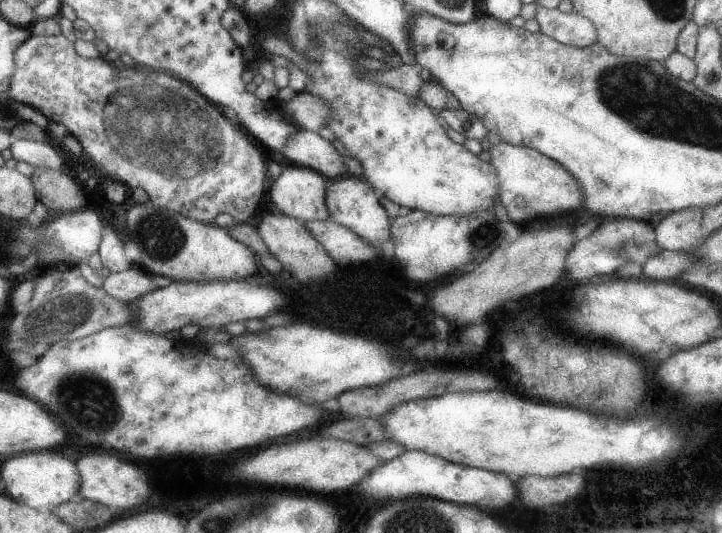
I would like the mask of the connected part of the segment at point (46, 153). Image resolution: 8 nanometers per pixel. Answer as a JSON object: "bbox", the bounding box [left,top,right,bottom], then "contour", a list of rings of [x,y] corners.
{"bbox":[8,138,63,170],"contour":[[[15,138],[8,149],[15,161],[26,162],[34,168],[57,170],[63,166],[59,152],[53,148],[53,144],[47,141],[17,140]]]}

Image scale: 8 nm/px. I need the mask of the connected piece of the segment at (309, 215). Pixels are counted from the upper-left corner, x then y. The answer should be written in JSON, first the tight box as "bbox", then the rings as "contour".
{"bbox":[269,164,330,221],"contour":[[[287,164],[275,180],[269,180],[271,203],[297,220],[324,221],[330,218],[325,204],[327,179],[310,168]]]}

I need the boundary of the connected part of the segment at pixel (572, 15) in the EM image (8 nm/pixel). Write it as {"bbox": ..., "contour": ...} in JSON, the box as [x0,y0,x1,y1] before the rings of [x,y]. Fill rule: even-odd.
{"bbox":[534,5,596,48],"contour":[[[537,5],[534,18],[541,34],[561,44],[583,48],[596,42],[596,30],[591,21],[575,11],[564,13]]]}

